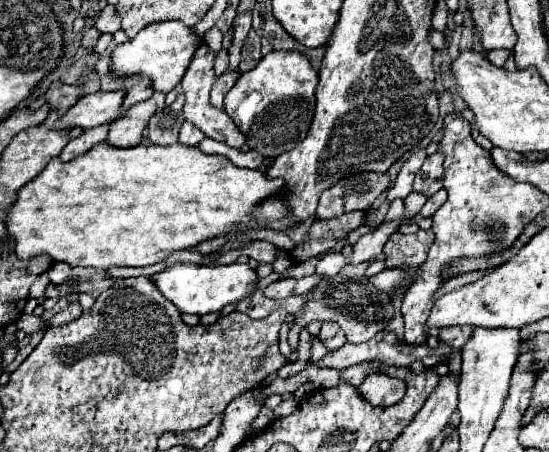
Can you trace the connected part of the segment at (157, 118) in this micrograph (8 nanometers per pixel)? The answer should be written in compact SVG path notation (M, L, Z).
M178 95L172 105L154 113L154 117L148 123L148 139L154 145L174 145L174 143L178 143L178 129L184 123L182 105L184 105L184 97Z

